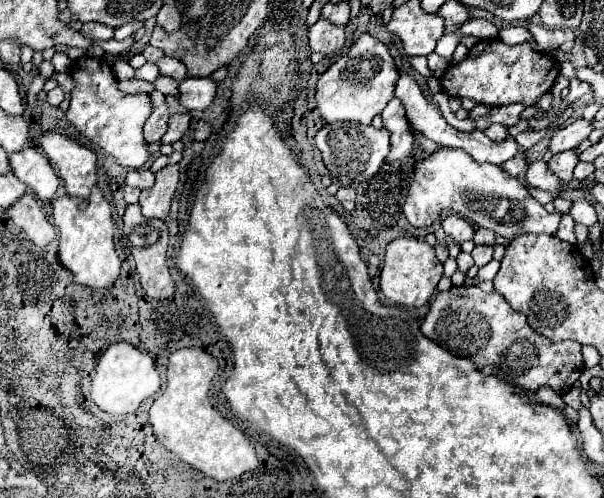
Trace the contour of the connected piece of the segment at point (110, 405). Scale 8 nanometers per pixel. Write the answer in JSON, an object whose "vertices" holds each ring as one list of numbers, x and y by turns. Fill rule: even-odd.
{"vertices":[[127,342,111,344,107,352,99,358,95,372,97,374,91,384,91,398,101,410,109,414,133,414,139,408,139,404,147,396,155,394,161,386,153,358,145,350,139,350]]}

